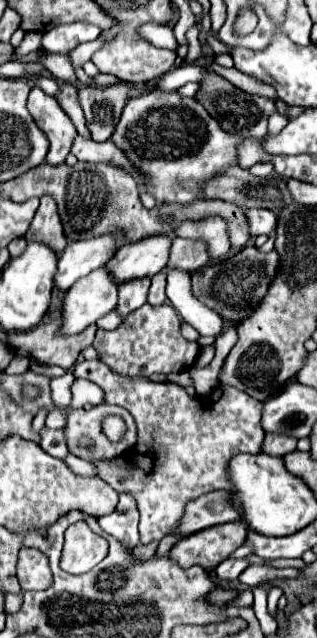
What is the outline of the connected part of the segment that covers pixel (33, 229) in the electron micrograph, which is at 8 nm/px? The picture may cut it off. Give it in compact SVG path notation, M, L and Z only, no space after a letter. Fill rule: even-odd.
M52 195L40 197L40 207L24 237L26 237L26 241L44 241L44 243L52 245L52 249L56 249L56 253L64 251L66 239L62 233L62 223L60 223L56 201L52 199Z

